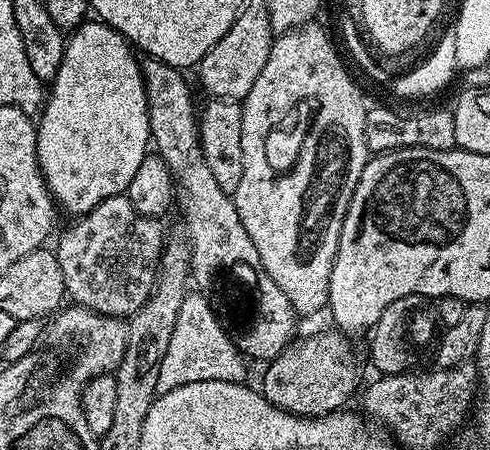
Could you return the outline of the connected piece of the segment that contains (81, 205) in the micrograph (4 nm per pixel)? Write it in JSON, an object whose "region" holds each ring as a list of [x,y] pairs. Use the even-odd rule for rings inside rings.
{"region":[[[97,18],[87,19],[69,33],[64,62],[60,62],[60,70],[49,85],[40,112],[42,121],[39,119],[36,124],[38,165],[50,187],[51,196],[73,214],[92,210],[104,202],[104,198],[123,195],[136,170],[140,170],[140,162],[148,155],[148,145],[151,143],[148,98],[142,65],[139,57],[133,54],[132,45],[125,36]]]}

